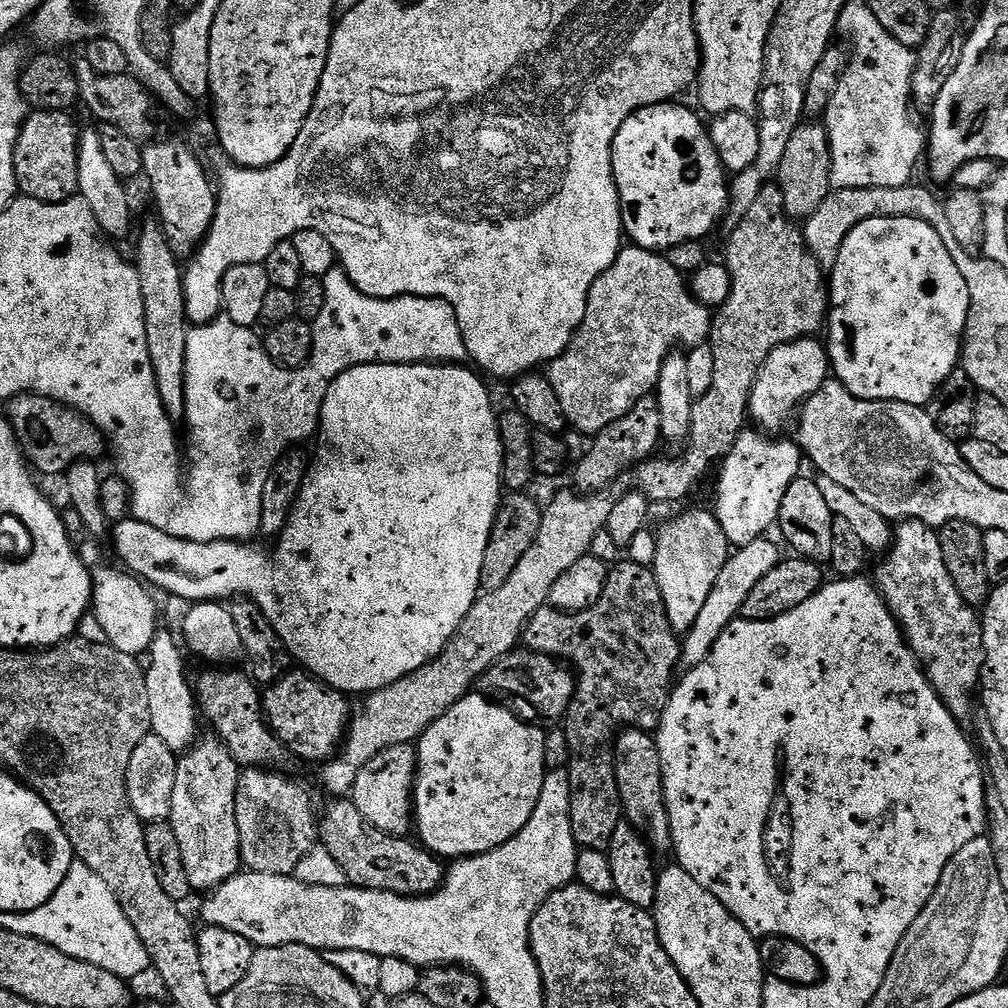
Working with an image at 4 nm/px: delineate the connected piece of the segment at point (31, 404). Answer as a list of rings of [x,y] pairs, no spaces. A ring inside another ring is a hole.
[[[25,394],[13,396],[7,401],[6,408],[8,423],[20,444],[20,451],[24,453],[25,461],[37,473],[40,471],[44,476],[59,477],[67,473],[71,464],[95,461],[95,456],[100,451],[105,451],[106,441],[100,431],[87,416],[71,408],[69,404],[59,404],[45,396]]]

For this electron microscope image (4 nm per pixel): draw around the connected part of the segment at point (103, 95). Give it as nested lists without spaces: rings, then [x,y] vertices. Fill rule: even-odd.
[[[83,56],[75,61],[74,67],[78,78],[80,100],[90,110],[100,124],[117,126],[128,138],[144,144],[154,137],[152,116],[153,97],[148,89],[136,80],[135,75],[99,75],[90,62]]]

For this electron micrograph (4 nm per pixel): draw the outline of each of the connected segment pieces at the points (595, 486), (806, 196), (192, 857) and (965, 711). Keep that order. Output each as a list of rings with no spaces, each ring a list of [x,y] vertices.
[[[645,398],[632,407],[620,420],[614,421],[610,426],[606,426],[601,432],[595,433],[591,437],[592,445],[588,448],[588,453],[576,464],[576,484],[575,487],[581,493],[598,492],[607,489],[608,484],[612,484],[623,472],[631,473],[633,469],[644,463],[653,455],[656,447],[662,444],[662,414],[658,412],[655,399]]]
[[[800,123],[794,138],[790,138],[790,146],[786,146],[786,154],[782,154],[778,183],[784,208],[793,222],[808,220],[810,214],[814,214],[814,210],[826,202],[834,189],[831,184],[831,144],[823,123]]]
[[[215,734],[201,735],[176,761],[170,823],[182,850],[186,878],[197,893],[207,893],[241,871],[236,791],[241,765]]]
[[[901,520],[895,525],[892,543],[884,558],[884,564],[877,566],[876,576],[874,575],[874,583],[880,589],[880,597],[900,625],[900,630],[904,633],[912,653],[920,661],[932,689],[938,693],[950,714],[954,714],[954,718],[960,721],[961,725],[971,725],[974,720],[972,696],[974,700],[980,674],[984,671],[984,625],[981,613],[968,604],[962,594],[958,594],[954,578],[950,578],[950,570],[946,570],[946,558],[942,558],[939,531],[917,520]]]

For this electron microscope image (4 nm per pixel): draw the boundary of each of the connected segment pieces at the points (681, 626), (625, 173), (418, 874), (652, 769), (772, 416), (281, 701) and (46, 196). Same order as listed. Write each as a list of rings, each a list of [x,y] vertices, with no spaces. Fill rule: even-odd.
[[[700,508],[686,510],[670,519],[657,531],[655,562],[652,569],[658,580],[659,589],[662,591],[663,602],[666,603],[667,617],[670,618],[670,624],[678,634],[685,634],[692,628],[731,553],[732,546],[725,536],[724,527],[718,522],[715,513],[709,509],[708,511]]]
[[[669,102],[667,104],[651,104],[649,108],[640,108],[622,122],[618,134],[612,143],[612,169],[614,170],[614,182],[620,199],[620,222],[633,245],[637,248],[648,248],[651,252],[663,253],[669,248],[678,246],[687,240],[703,241],[723,221],[728,210],[728,189],[730,187],[729,177],[726,175],[722,162],[718,158],[718,150],[714,150],[714,142],[710,138],[705,121],[700,121],[688,108],[683,108],[680,102]]]
[[[336,798],[331,801],[333,804],[328,809],[323,809],[318,820],[318,840],[319,843],[330,854],[334,854],[334,862],[342,866],[346,874],[348,884],[358,888],[378,888],[386,892],[393,892],[399,896],[428,896],[432,892],[439,890],[444,883],[446,868],[441,857],[432,855],[427,848],[411,839],[399,836],[388,836],[382,830],[370,826],[362,814],[358,814],[358,806],[354,806],[351,799]]]
[[[626,728],[619,733],[614,744],[614,752],[618,757],[618,794],[620,807],[627,823],[640,831],[645,842],[653,853],[671,853],[672,830],[670,814],[664,801],[664,783],[662,782],[662,758],[658,754],[655,739],[649,733],[641,732],[638,728]],[[620,736],[620,741],[619,740]]]
[[[819,339],[795,340],[778,346],[769,354],[752,387],[748,399],[751,419],[761,424],[759,427],[768,434],[780,434],[788,423],[794,420],[794,413],[809,400],[830,376],[828,350]]]
[[[303,670],[285,671],[262,692],[264,718],[289,753],[304,760],[327,762],[339,753],[350,723],[349,697],[329,684],[321,684]]]
[[[33,111],[18,134],[14,150],[16,187],[38,202],[66,202],[80,191],[78,186],[78,146],[80,132],[68,112]]]

